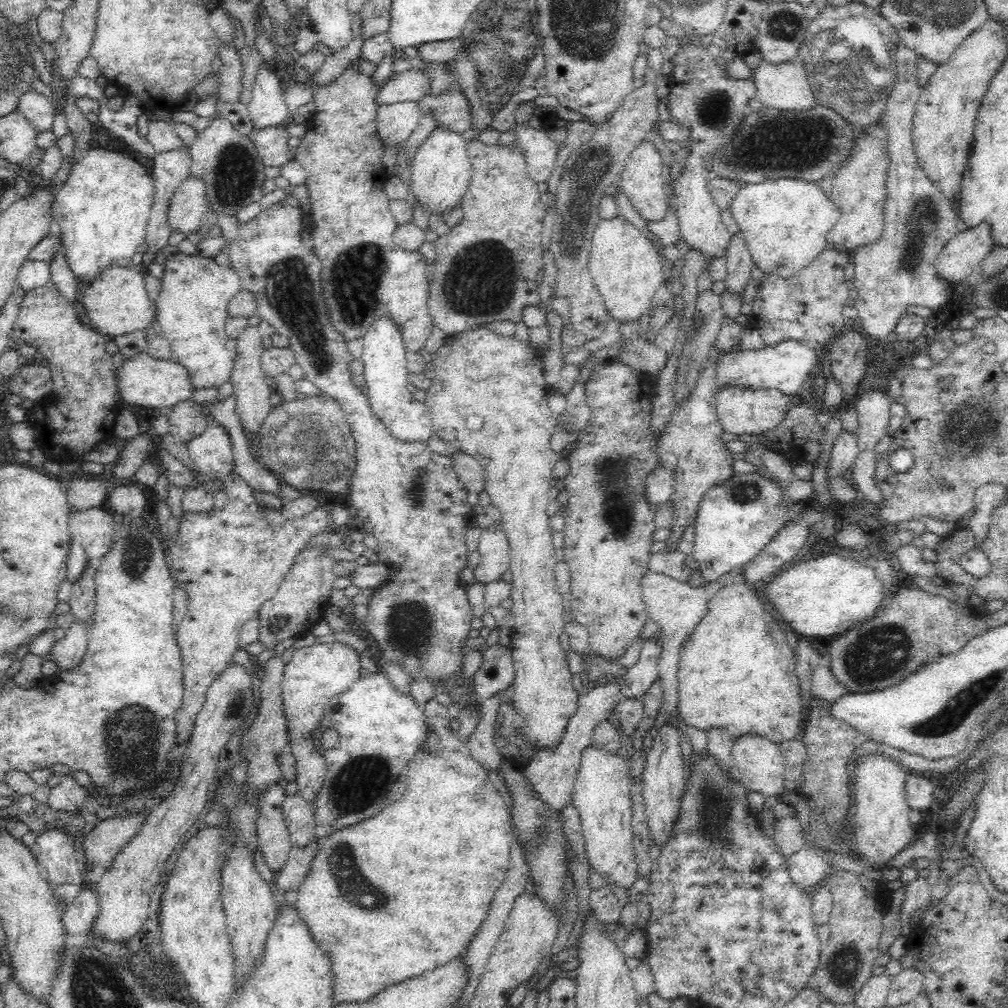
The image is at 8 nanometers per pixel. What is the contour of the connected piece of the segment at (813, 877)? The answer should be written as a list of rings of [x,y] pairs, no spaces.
[[[810,846],[790,854],[787,864],[792,880],[802,888],[816,886],[829,867],[822,854]]]

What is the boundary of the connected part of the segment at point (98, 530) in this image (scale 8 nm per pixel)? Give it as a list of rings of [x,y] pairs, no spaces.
[[[103,506],[69,514],[71,538],[82,545],[87,558],[97,567],[112,546],[116,526],[115,516]]]

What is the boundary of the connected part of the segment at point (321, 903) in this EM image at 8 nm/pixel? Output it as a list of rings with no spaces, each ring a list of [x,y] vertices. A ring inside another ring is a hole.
[[[432,698],[422,710],[429,735],[408,764],[410,786],[404,794],[410,798],[404,796],[386,806],[377,816],[318,838],[314,863],[294,892],[299,917],[308,926],[315,943],[334,964],[335,1003],[366,1002],[386,986],[424,974],[456,958],[488,916],[494,892],[506,878],[506,856],[510,856],[517,838],[509,805],[490,781],[490,772],[470,755],[457,731],[449,727],[452,719],[449,708]],[[384,946],[390,948],[384,952]],[[394,946],[400,948],[394,952]]]

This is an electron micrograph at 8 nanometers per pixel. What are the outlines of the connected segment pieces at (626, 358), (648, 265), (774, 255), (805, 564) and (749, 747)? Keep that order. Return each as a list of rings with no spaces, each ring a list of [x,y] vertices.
[[[632,335],[626,342],[617,361],[627,364],[637,371],[655,378],[667,363],[668,354],[652,343],[649,344],[643,336]]]
[[[620,215],[601,219],[593,233],[588,269],[610,317],[618,318],[620,322],[630,322],[646,314],[656,291],[666,284],[659,250],[644,231],[632,225],[632,220]]]
[[[798,178],[762,180],[758,184],[742,184],[729,209],[744,235],[752,261],[765,274],[776,274],[780,277],[790,277],[800,273],[828,248],[826,240],[828,240],[830,230],[842,216],[840,207],[832,204],[832,200],[820,190],[818,184],[808,182],[808,180],[798,180]]]
[[[832,553],[797,559],[758,589],[761,594],[766,595],[772,607],[778,610],[777,616],[780,620],[786,620],[794,632],[817,639],[842,634],[861,620],[872,617],[888,594],[872,564]]]
[[[744,732],[733,740],[731,756],[736,761],[739,770],[739,780],[746,785],[749,792],[762,792],[763,796],[784,797],[784,778],[785,768],[783,755],[778,743],[770,741],[767,736],[754,734],[753,732]]]

